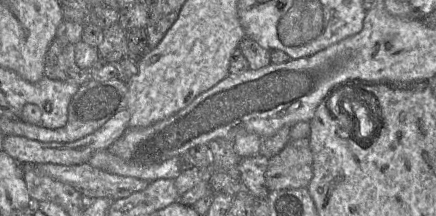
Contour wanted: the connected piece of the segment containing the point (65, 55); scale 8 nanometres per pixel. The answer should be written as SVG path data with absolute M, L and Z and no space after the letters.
M64 38L51 42L45 55L44 75L53 80L77 83L80 86L92 77L89 69L81 69L75 62L76 44Z

